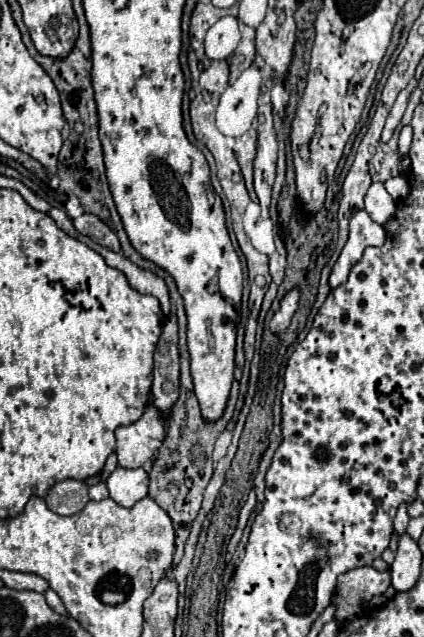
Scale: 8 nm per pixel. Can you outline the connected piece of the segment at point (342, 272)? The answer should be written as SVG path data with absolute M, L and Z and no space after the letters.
M358 210L358 214L352 216L350 220L350 238L338 258L338 262L332 268L330 274L330 286L338 286L348 278L350 268L362 258L364 250L368 246L382 246L386 240L386 232L382 226L378 226L366 210Z

